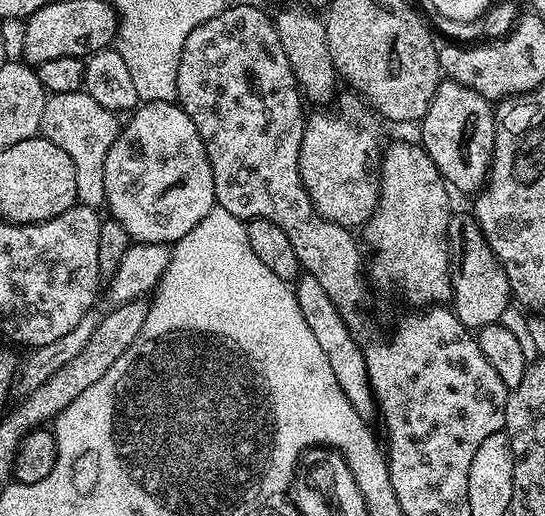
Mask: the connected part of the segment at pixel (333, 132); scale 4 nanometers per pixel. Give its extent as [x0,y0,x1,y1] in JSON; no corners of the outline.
[298,94,382,229]

